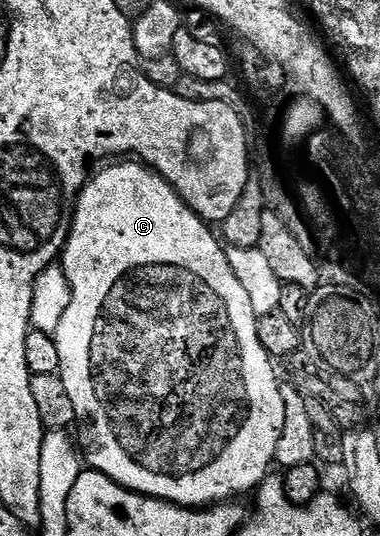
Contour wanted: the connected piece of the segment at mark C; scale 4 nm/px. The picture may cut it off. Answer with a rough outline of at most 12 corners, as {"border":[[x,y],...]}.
{"border":[[135,159],[79,193],[53,334],[92,470],[269,476],[276,362],[212,226]]}

